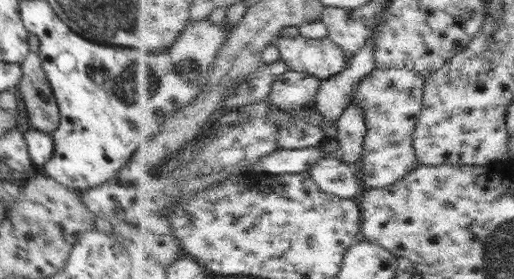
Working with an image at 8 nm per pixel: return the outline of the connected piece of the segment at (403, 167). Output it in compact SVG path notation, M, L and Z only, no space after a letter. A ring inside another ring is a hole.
M381 68L369 73L361 81L361 87L355 93L353 101L361 104L367 112L367 126L369 126L366 137L365 159L362 171L362 178L368 189L384 189L393 186L396 182L407 179L413 171L420 165L420 157L416 149L416 131L419 126L420 117L423 113L424 95L426 91L427 80L419 71L405 68Z

